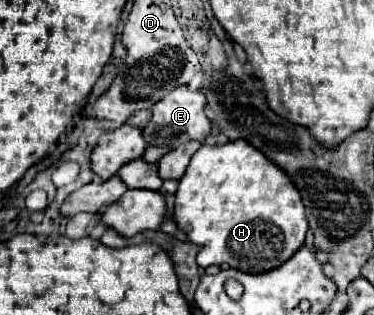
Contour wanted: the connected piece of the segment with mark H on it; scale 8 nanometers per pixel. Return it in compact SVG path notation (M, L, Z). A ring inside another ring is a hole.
M244 139L216 147L202 145L180 179L174 197L174 221L178 229L186 233L190 243L202 247L198 253L200 267L226 265L244 273L266 273L286 263L286 259L290 259L304 245L308 221L298 189L292 185L288 175L282 173L282 169L274 167L270 159L266 159Z

